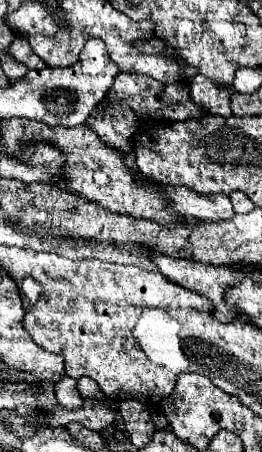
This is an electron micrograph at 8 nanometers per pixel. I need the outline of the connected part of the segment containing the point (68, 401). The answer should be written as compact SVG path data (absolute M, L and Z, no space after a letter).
M64 376L56 384L56 398L58 398L58 404L64 406L64 408L68 408L68 410L76 410L84 402L82 396L80 396L80 392L76 390L76 380L70 378L70 376Z

